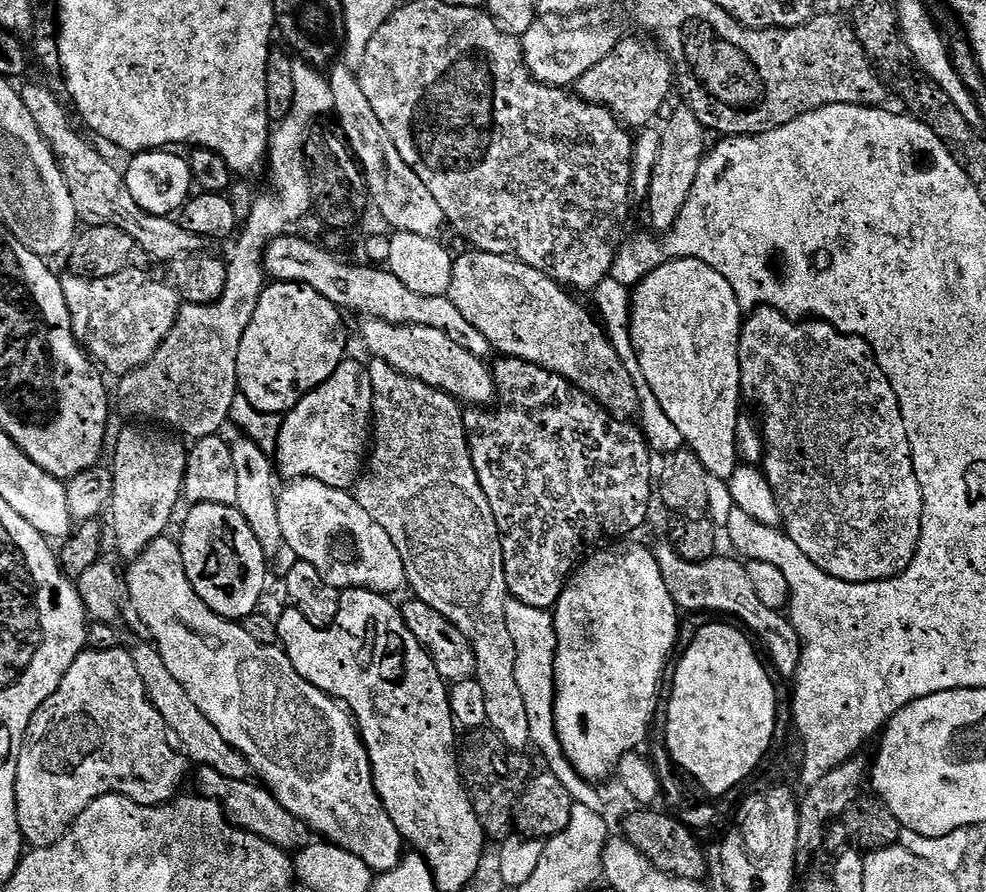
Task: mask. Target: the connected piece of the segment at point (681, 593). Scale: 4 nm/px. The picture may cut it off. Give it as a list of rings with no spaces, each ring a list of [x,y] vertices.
[[[668,542],[655,545],[654,551],[658,566],[662,570],[662,578],[666,582],[666,590],[670,590],[670,598],[675,602],[677,609],[688,614],[725,612],[728,616],[737,616],[741,620],[739,623],[745,629],[753,628],[756,632],[772,632],[773,642],[782,651],[799,653],[800,641],[796,639],[792,621],[783,611],[770,609],[758,598],[758,593],[750,582],[747,567],[739,559],[727,560],[723,554],[717,554],[711,560],[704,560],[700,564],[690,562],[682,558]]]

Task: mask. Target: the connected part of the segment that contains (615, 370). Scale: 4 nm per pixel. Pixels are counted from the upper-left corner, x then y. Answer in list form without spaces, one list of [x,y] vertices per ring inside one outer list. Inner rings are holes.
[[[467,251],[453,259],[452,282],[447,297],[454,302],[454,306],[458,306],[458,311],[466,317],[466,322],[471,322],[477,330],[482,330],[482,338],[486,338],[486,342],[490,342],[501,357],[525,360],[566,378],[617,418],[632,418],[632,415],[635,417],[639,413],[642,393],[636,389],[636,384],[628,373],[629,365],[622,362],[597,317],[578,304],[575,300],[577,297],[568,288],[557,284],[541,270],[510,257]]]

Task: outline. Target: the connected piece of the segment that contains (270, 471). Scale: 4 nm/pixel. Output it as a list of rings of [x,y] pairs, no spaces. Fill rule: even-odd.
[[[238,434],[236,436],[235,439],[232,438],[229,441],[237,475],[237,500],[234,506],[246,519],[247,525],[250,526],[250,530],[253,531],[255,538],[258,539],[259,545],[262,546],[264,555],[270,560],[274,560],[285,544],[278,519],[278,485],[276,486],[274,480],[274,478],[276,479],[276,468],[271,455],[265,449],[246,435]]]

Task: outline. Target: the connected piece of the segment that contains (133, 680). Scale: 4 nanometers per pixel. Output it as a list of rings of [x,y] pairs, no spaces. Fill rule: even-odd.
[[[120,646],[97,652],[85,650],[66,670],[58,690],[42,702],[24,736],[16,771],[20,833],[32,848],[50,846],[69,832],[90,802],[103,796],[124,796],[142,806],[159,808],[177,799],[188,768],[188,757],[178,750],[165,730],[162,714],[148,701],[148,692],[143,688],[131,652]]]

